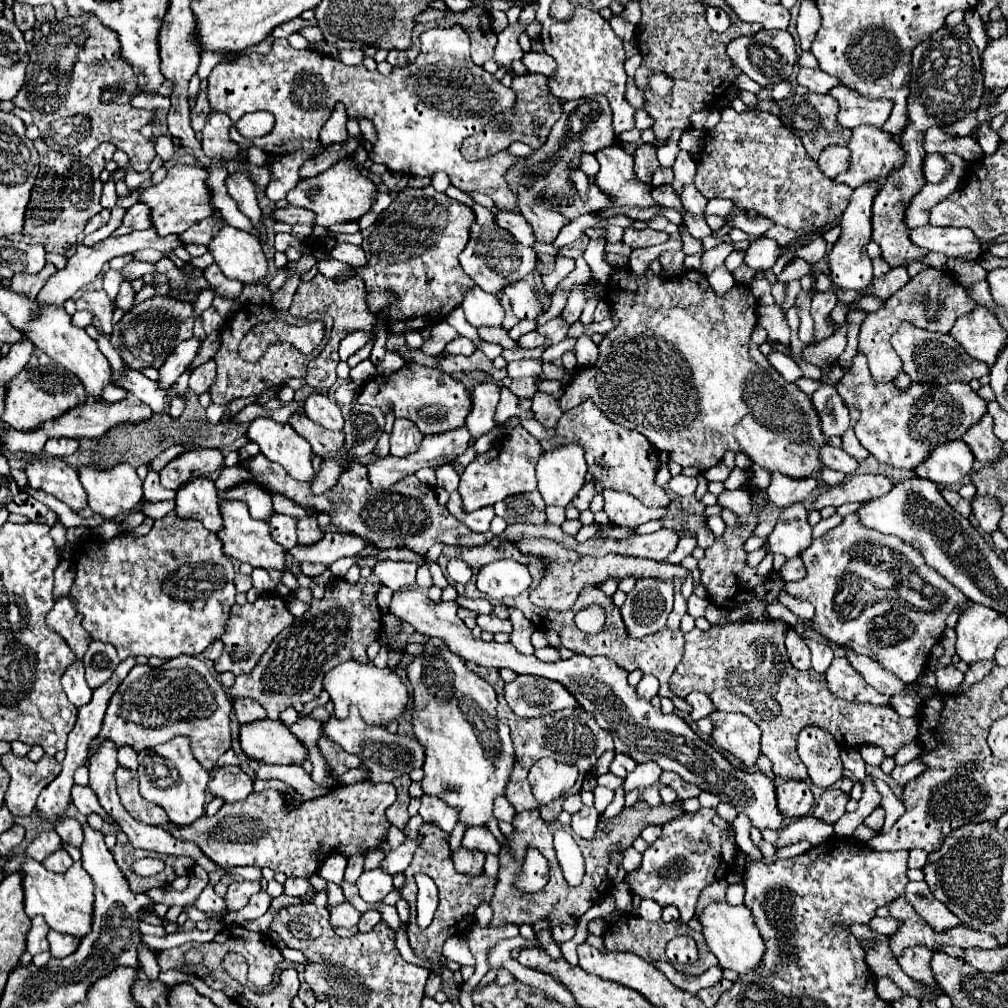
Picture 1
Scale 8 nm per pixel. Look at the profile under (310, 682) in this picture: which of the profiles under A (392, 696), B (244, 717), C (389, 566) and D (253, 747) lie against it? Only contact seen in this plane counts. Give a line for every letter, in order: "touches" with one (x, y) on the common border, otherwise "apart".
A: touches (339, 664)
B: touches (254, 701)
C: touches (377, 577)
D: touches (272, 720)

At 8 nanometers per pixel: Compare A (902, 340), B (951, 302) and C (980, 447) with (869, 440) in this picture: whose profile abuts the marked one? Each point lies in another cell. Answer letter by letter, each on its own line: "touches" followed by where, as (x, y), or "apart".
A: touches (939, 383)
B: touches (869, 369)
C: touches (972, 424)

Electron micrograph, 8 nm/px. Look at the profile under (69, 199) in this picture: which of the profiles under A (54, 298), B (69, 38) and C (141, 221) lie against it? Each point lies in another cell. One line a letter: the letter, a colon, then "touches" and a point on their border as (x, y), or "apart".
A: touches (74, 252)
B: touches (74, 154)
C: apart

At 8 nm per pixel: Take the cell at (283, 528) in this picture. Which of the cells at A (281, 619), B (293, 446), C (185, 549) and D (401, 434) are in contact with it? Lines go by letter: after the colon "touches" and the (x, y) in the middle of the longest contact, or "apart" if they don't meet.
A: apart
B: apart
C: apart
D: apart

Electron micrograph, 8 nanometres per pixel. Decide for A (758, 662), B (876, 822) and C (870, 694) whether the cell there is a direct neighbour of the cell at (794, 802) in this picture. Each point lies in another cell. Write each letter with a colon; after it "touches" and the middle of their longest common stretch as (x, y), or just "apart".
A: touches (792, 781)
B: apart
C: apart

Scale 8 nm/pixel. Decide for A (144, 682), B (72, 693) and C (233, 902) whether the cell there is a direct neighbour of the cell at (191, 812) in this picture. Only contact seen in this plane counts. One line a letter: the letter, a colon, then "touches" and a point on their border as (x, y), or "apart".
A: touches (191, 746)
B: apart
C: apart

